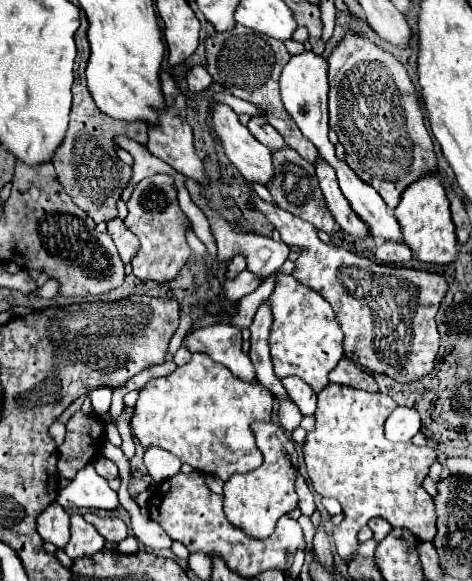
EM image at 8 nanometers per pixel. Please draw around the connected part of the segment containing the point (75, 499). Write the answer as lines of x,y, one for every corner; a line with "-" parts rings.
94,461
90,465
86,465
84,469
78,471
78,475
74,477
74,481
62,489
58,493
58,499
56,499
64,509
116,509
118,507
118,493
110,489
108,481
102,479
96,471
94,471

